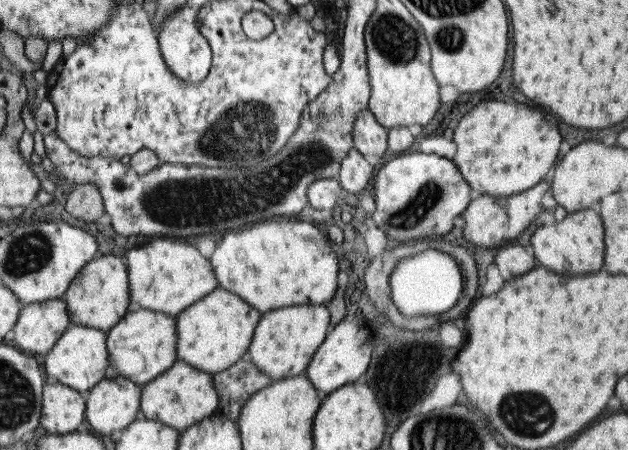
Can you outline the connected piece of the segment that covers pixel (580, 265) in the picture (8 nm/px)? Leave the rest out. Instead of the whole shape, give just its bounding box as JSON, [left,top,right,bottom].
[530,208,604,274]

